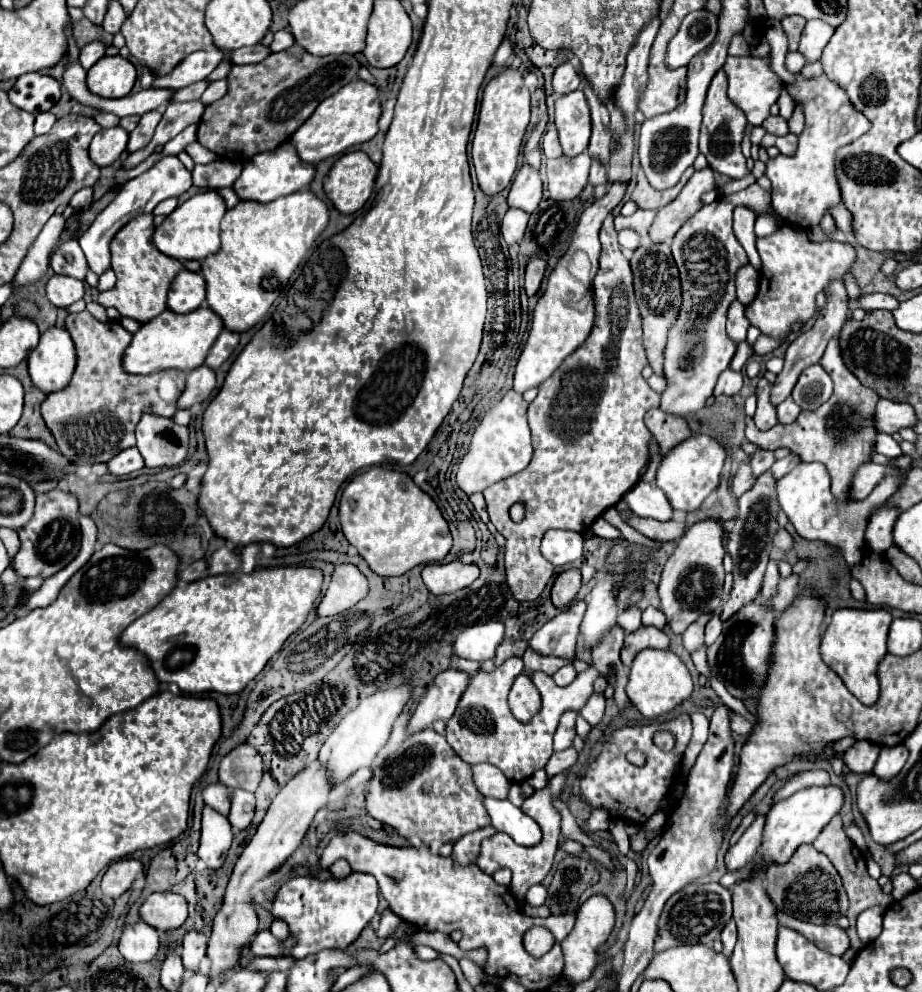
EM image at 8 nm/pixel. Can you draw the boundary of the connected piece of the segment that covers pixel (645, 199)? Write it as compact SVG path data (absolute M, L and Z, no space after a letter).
M640 170L640 174L638 174L638 186L634 188L634 192L632 192L630 198L632 198L632 202L638 204L638 208L650 208L650 210L662 208L662 206L666 206L668 202L672 202L672 200L680 194L680 190L684 188L684 184L688 182L690 176L692 176L692 170L688 170L688 172L680 178L680 182L678 182L674 188L664 190L664 192L658 192L658 190L654 190L652 186L640 186L640 184L646 182L646 176L644 176L642 170Z

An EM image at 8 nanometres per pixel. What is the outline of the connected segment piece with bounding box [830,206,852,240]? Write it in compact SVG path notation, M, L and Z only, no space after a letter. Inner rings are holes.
M834 206L834 208L830 210L830 214L832 214L836 226L852 240L852 232L850 232L850 230L852 230L852 218L850 218L848 210L846 210L844 206Z

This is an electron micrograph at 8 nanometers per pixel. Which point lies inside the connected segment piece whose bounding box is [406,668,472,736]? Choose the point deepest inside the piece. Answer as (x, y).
(440, 700)

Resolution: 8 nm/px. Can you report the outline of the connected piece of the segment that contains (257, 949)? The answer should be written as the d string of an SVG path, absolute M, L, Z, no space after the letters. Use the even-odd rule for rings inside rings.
M270 930L258 932L250 942L252 956L278 956L282 952L286 954L290 948L292 948L292 938L288 938L286 942L280 942L270 934Z

